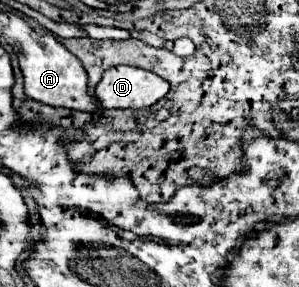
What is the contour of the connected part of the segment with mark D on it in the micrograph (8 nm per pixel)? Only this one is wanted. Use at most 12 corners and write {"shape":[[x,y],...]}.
{"shape":[[112,66],[102,108],[150,108],[170,92],[154,72]]}

